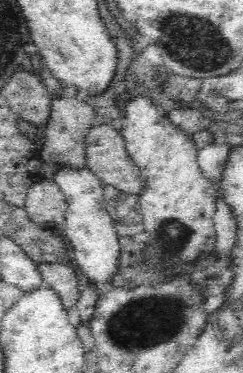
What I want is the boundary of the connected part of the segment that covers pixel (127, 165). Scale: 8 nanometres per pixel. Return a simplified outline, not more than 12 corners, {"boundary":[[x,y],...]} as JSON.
{"boundary":[[110,125],[89,130],[88,169],[128,194],[148,186],[124,137]]}

